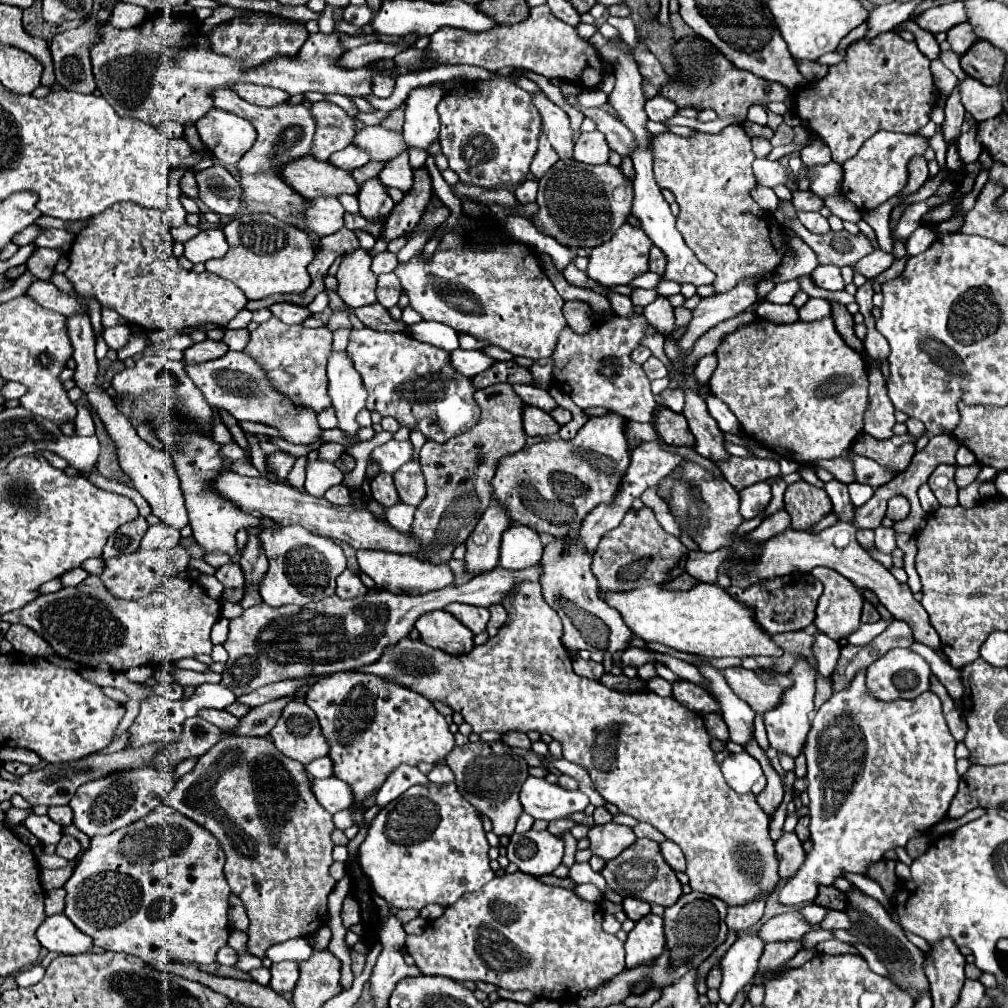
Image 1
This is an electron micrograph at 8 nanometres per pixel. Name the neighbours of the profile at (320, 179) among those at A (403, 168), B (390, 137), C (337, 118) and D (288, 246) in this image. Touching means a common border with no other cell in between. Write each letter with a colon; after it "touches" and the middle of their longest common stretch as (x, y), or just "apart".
A: apart
B: apart
C: touches (319, 159)
D: apart

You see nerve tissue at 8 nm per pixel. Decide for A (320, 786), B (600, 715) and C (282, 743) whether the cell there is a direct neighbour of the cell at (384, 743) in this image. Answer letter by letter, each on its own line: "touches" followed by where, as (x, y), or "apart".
A: touches (349, 786)
B: touches (397, 684)
C: touches (319, 724)

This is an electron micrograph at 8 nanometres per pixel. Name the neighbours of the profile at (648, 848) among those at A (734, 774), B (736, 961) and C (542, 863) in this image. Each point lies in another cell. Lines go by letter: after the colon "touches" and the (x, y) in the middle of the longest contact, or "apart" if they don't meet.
A: apart
B: apart
C: apart

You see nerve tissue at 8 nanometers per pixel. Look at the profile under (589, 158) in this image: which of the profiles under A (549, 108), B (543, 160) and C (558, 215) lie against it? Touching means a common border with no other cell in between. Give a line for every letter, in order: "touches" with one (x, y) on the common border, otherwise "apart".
A: touches (573, 146)
B: apart
C: touches (588, 164)

